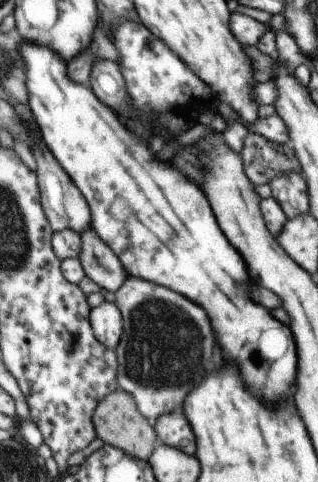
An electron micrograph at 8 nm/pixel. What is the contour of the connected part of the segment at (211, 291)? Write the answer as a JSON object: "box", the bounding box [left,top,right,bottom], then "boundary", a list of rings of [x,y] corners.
{"box":[19,39,297,400],"boundary":[[[21,39],[19,54],[27,70],[25,84],[29,92],[29,108],[41,130],[41,138],[85,197],[95,232],[117,255],[126,272],[131,277],[165,284],[167,288],[189,296],[189,300],[197,300],[203,308],[209,308],[209,316],[215,318],[219,344],[223,340],[223,356],[237,360],[237,364],[245,368],[245,384],[249,384],[257,396],[265,396],[265,400],[293,396],[297,354],[291,330],[275,320],[269,310],[249,300],[245,262],[217,226],[205,194],[193,182],[185,180],[185,176],[181,176],[175,168],[157,162],[145,140],[133,136],[115,112],[87,86],[73,82],[67,76],[68,63],[59,58],[57,52]]]}

